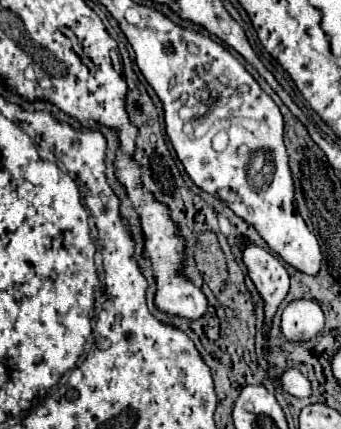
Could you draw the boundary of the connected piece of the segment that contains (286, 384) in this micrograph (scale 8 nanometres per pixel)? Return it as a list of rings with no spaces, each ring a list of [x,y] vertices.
[[[294,368],[284,370],[284,374],[278,380],[280,380],[282,390],[296,396],[296,398],[308,398],[312,392],[308,378],[300,370],[294,370]]]

